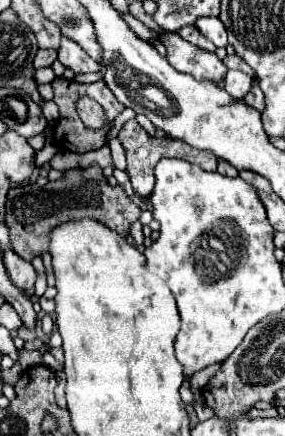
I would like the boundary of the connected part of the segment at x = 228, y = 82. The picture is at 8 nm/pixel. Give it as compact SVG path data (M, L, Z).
M228 70L222 88L232 96L232 98L244 98L252 90L252 76L240 72L240 70Z

